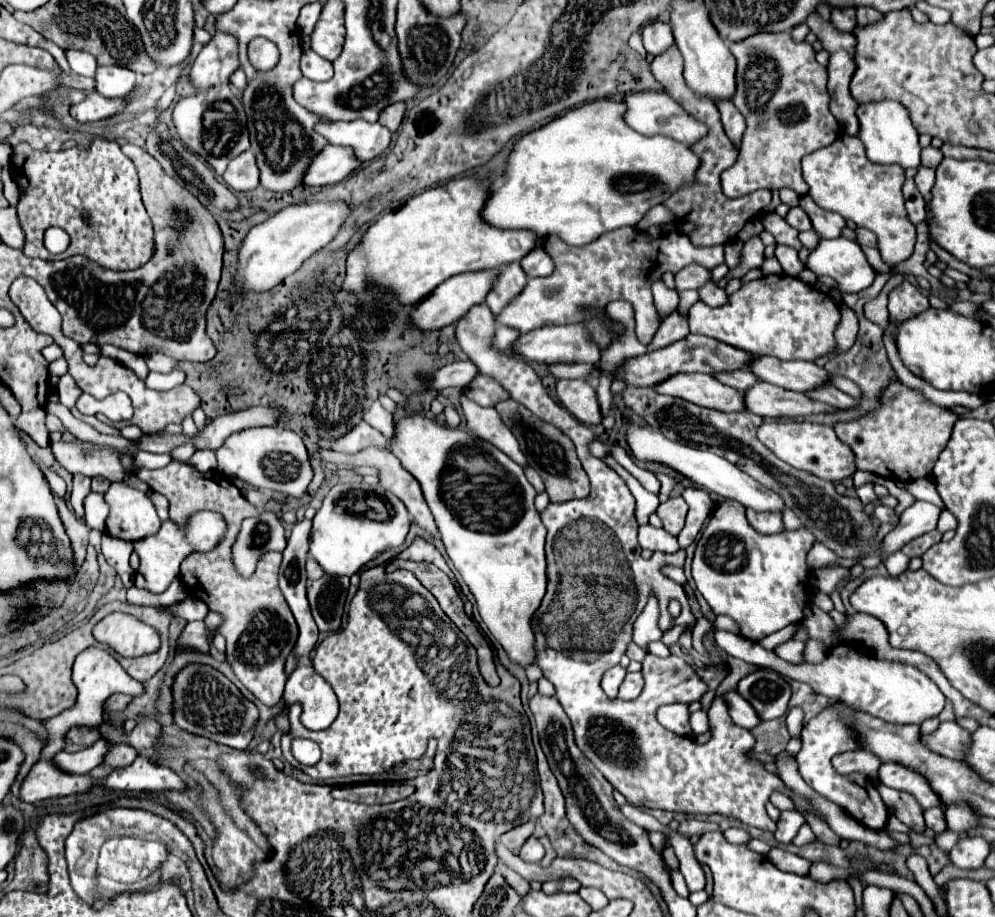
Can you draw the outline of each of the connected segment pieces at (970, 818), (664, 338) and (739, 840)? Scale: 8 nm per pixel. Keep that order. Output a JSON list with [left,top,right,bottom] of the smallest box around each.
[[947,804,979,832],[647,312,689,350],[723,828,749,844]]

